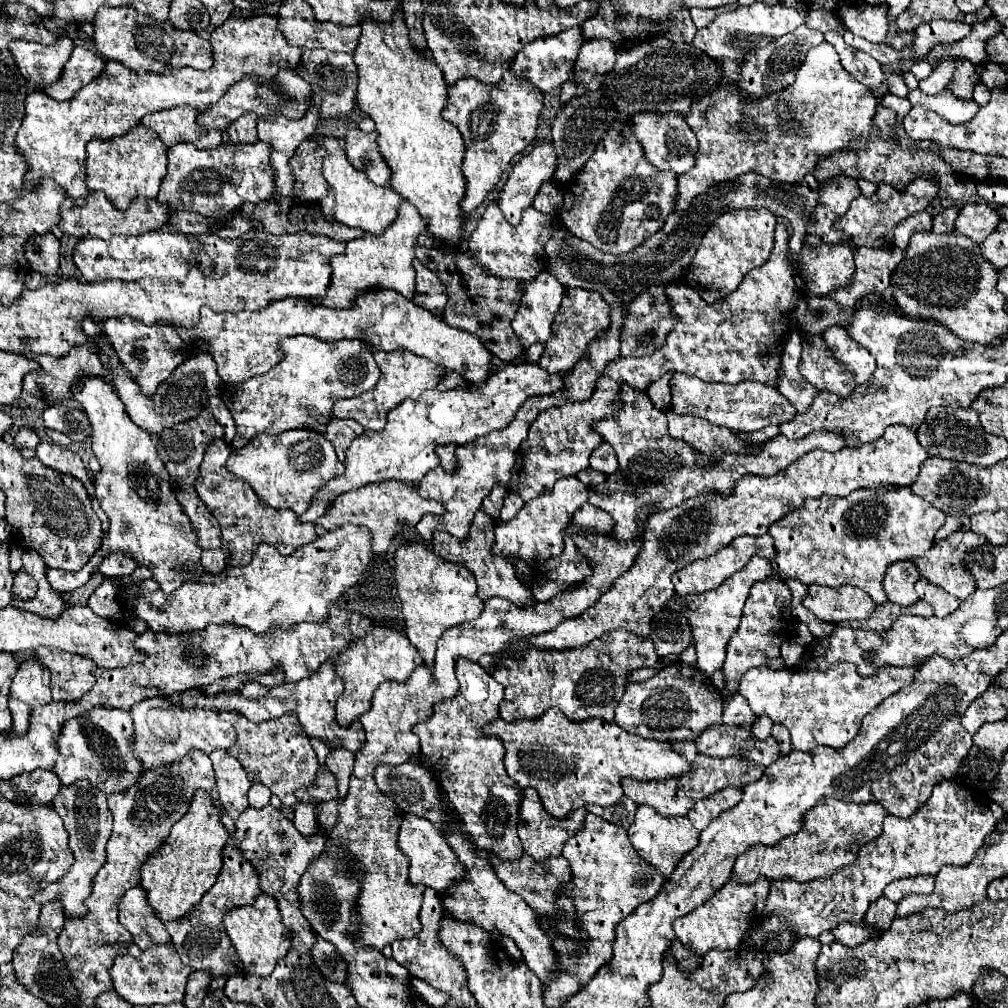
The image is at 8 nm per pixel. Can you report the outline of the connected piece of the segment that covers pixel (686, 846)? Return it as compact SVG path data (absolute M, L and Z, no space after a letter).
M639 806L637 814L635 814L635 822L629 826L629 838L631 838L633 848L639 852L639 856L645 862L653 864L653 868L657 868L659 874L669 878L673 868L675 868L675 864L677 864L677 860L697 846L699 832L693 828L693 824L689 822L687 816L663 818L653 808Z

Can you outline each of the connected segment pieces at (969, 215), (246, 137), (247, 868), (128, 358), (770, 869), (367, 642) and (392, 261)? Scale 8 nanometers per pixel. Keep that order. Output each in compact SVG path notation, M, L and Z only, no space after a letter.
M965 204L959 210L955 232L981 244L997 228L999 222L1001 222L999 214L987 204Z
M243 114L241 120L227 126L231 144L239 142L257 142L257 114Z
M225 846L223 852L223 868L217 876L217 882L211 886L207 894L203 894L201 902L193 906L189 914L175 922L167 922L165 928L175 944L175 950L179 958L191 966L193 970L209 970L213 978L219 976L237 976L243 972L241 960L237 958L237 950L233 950L233 944L225 932L223 916L243 904L251 904L261 894L257 870L253 870L253 864L245 860L245 856L235 846Z
M121 316L121 318L109 318L105 322L105 332L121 364L131 372L133 380L141 386L141 392L145 392L147 396L155 394L157 386L185 360L185 354L189 356L189 346L167 324L145 326L143 322L137 322L135 318Z
M823 798L817 806L813 806L813 810L805 814L803 828L797 834L783 838L777 842L777 846L753 846L753 850L741 854L733 868L735 880L741 884L751 884L761 874L769 880L795 878L797 882L831 878L837 870L855 862L861 846L881 834L885 816L887 814L883 806L877 806L877 802L851 804L835 798Z
M373 624L363 638L353 640L337 658L337 674L345 680L345 692L341 694L335 706L337 722L341 726L347 726L363 712L367 712L371 706L373 692L381 682L385 680L405 682L417 666L415 656L417 656L417 648L407 640L405 634L381 624Z
M401 202L399 218L385 230L383 236L365 234L363 238L347 242L343 254L331 258L331 266L335 268L331 274L331 284L327 294L321 298L313 298L313 304L325 304L329 308L349 308L357 300L359 294L371 288L391 288L405 298L413 298L415 294L415 270L411 266L413 248L417 244L417 234L427 230L427 222L419 216L417 208L409 202Z

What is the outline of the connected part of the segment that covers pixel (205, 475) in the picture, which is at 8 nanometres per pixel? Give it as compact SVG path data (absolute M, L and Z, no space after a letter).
M223 438L213 440L205 450L199 476L195 480L195 490L223 530L223 550L229 566L245 566L259 542L269 542L279 552L292 552L317 538L315 524L299 522L299 516L293 514L293 510L271 510L271 506L265 506L265 502L253 494L253 488L245 480L229 474L225 466L227 458L229 444Z

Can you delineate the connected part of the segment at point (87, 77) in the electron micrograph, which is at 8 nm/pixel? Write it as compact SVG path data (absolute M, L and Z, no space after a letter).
M75 46L71 52L71 58L65 64L65 70L61 70L61 78L53 82L53 86L45 86L45 94L55 100L69 100L77 90L81 90L85 84L89 84L93 78L97 78L105 68L105 60L97 56L95 52Z

